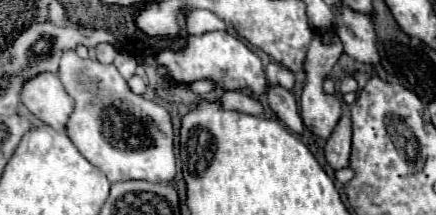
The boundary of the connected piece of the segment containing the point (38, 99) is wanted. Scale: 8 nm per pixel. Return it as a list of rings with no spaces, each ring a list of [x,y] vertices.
[[[40,73],[26,81],[20,99],[32,115],[56,131],[66,129],[70,113],[74,111],[72,97],[66,93],[62,81],[52,73]]]

